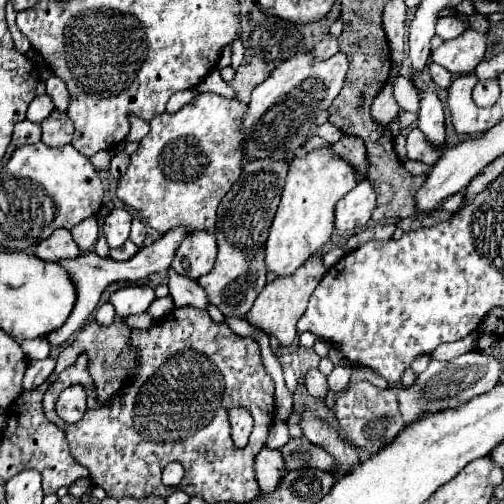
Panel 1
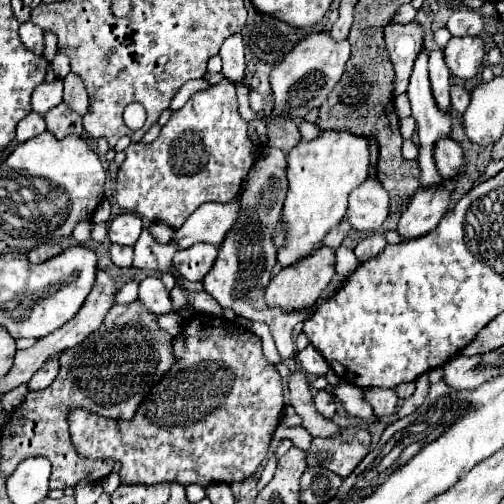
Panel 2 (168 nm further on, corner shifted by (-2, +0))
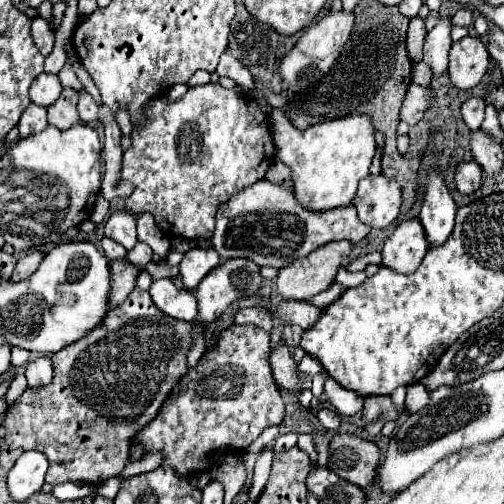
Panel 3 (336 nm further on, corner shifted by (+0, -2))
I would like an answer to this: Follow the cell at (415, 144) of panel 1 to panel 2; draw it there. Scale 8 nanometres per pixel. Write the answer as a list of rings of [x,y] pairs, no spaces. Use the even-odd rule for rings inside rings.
[[[444,137],[442,141],[436,143],[434,157],[436,157],[436,169],[442,177],[456,177],[458,173],[462,173],[464,167],[462,149],[450,137]]]

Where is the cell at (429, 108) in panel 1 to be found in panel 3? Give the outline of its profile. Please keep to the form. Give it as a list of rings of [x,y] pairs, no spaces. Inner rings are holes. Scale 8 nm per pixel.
[[[440,19],[436,23],[436,27],[426,35],[424,61],[430,65],[434,75],[440,75],[448,67],[448,51],[450,51],[450,45],[452,45],[450,29],[452,29],[452,21]]]

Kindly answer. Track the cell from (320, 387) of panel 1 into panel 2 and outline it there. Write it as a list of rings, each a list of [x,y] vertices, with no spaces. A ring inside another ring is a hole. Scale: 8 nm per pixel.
[[[320,389],[314,393],[314,403],[316,403],[316,409],[326,417],[326,419],[332,419],[334,415],[334,395],[326,389]]]

